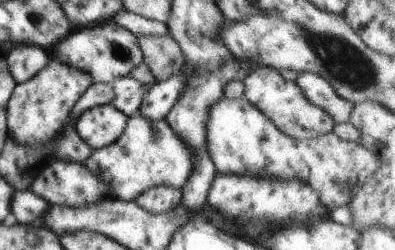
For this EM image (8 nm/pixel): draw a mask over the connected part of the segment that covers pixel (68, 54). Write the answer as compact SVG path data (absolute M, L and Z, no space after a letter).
M114 22L74 29L70 35L59 41L51 54L62 63L87 73L96 83L110 83L114 79L130 76L130 71L144 61L138 37Z

